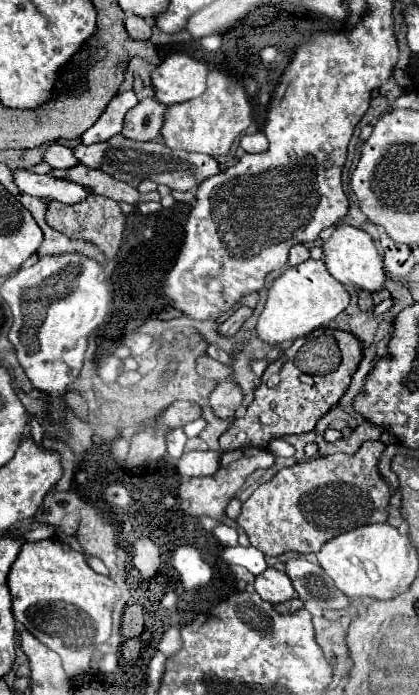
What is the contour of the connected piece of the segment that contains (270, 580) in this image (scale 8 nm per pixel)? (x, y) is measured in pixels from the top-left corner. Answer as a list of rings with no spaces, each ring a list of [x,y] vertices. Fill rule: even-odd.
[[[267,568],[263,574],[259,574],[255,578],[255,592],[271,604],[287,602],[295,596],[289,576],[285,572],[275,570],[275,568]]]

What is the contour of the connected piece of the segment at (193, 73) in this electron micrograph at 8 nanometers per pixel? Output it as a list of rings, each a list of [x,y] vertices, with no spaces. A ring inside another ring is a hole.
[[[171,54],[151,74],[155,98],[161,104],[187,102],[205,92],[207,66],[187,54]]]

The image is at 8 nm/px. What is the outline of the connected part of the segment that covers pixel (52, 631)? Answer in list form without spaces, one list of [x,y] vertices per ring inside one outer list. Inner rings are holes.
[[[39,540],[39,542],[25,542],[21,546],[21,552],[17,560],[11,566],[9,578],[7,578],[11,596],[13,596],[13,616],[15,620],[33,634],[39,642],[43,642],[47,648],[57,652],[63,660],[63,668],[69,676],[79,676],[89,670],[89,658],[91,652],[109,640],[111,636],[111,614],[115,604],[121,598],[121,592],[117,584],[109,576],[99,576],[93,572],[85,556],[77,550],[71,550],[71,546],[55,542],[55,540]]]

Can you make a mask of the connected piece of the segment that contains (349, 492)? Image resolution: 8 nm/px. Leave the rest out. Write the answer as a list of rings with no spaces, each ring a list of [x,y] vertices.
[[[367,440],[351,456],[349,454],[317,456],[317,458],[299,462],[291,468],[279,470],[269,482],[261,484],[249,496],[247,502],[243,502],[237,524],[249,536],[251,546],[255,546],[257,550],[261,550],[267,556],[279,556],[283,552],[299,552],[299,554],[319,552],[319,548],[333,536],[339,536],[347,530],[353,530],[353,528],[365,526],[365,524],[385,522],[391,494],[377,470],[377,460],[383,450],[385,450],[385,444],[381,440]]]

